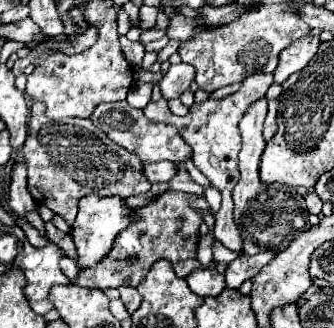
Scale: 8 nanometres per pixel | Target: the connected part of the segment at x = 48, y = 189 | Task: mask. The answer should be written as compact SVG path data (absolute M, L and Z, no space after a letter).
M34 103L30 109L28 137L22 151L28 159L28 189L36 203L46 205L72 227L78 201L88 193L122 195L126 199L150 191L150 181L142 173L142 161L134 153L108 139L90 119L44 119L40 105Z

